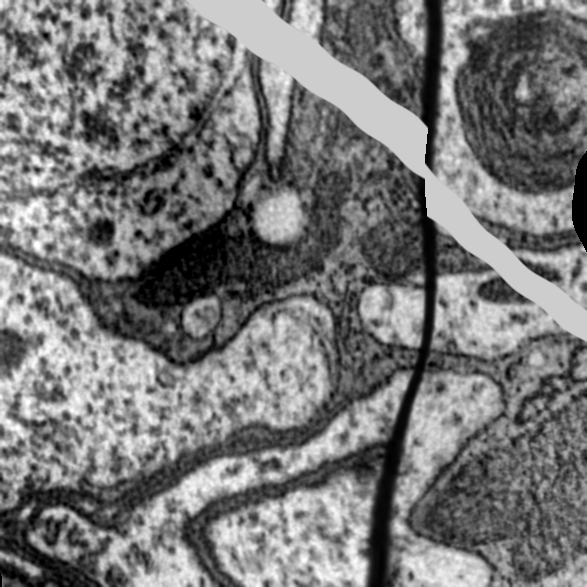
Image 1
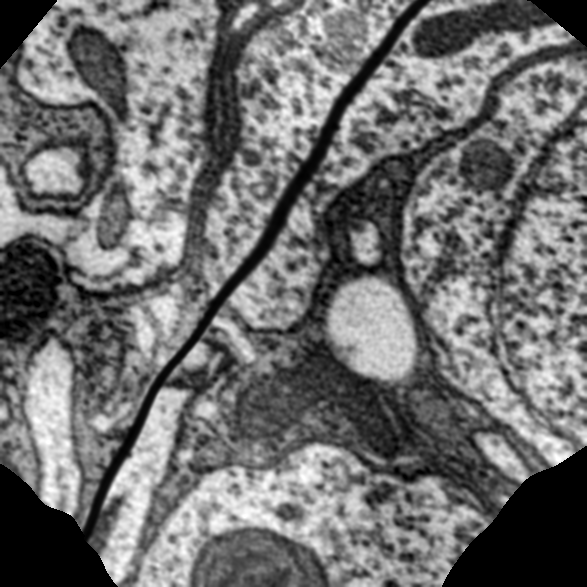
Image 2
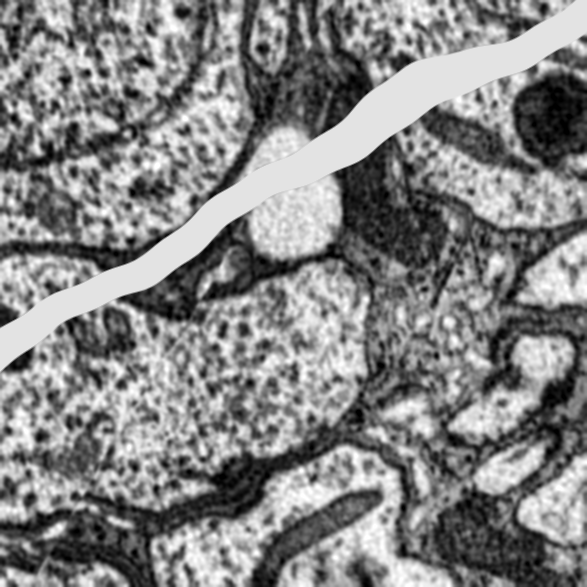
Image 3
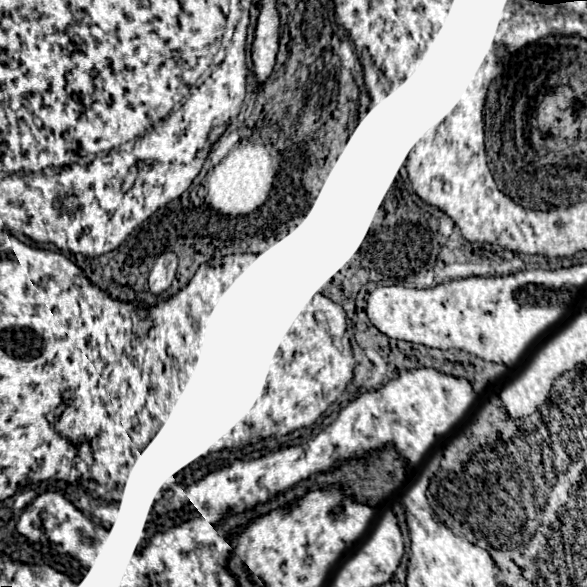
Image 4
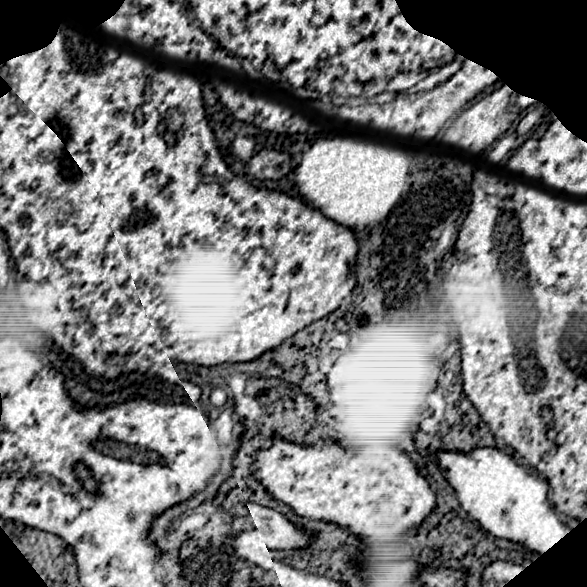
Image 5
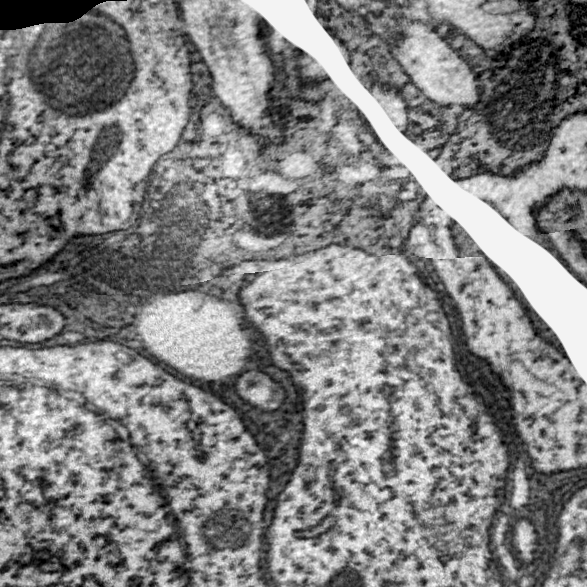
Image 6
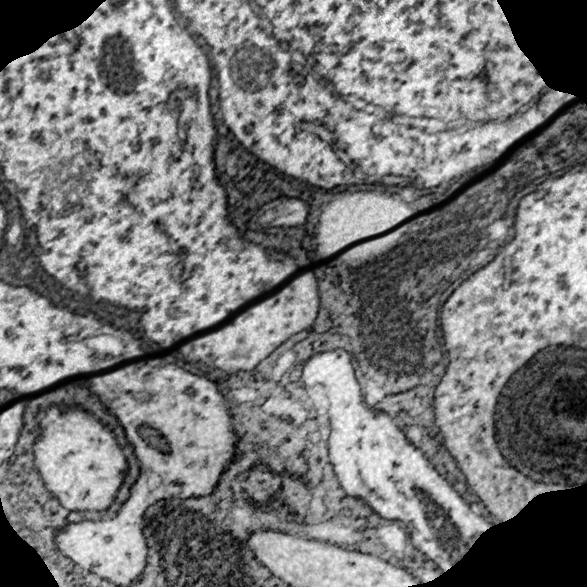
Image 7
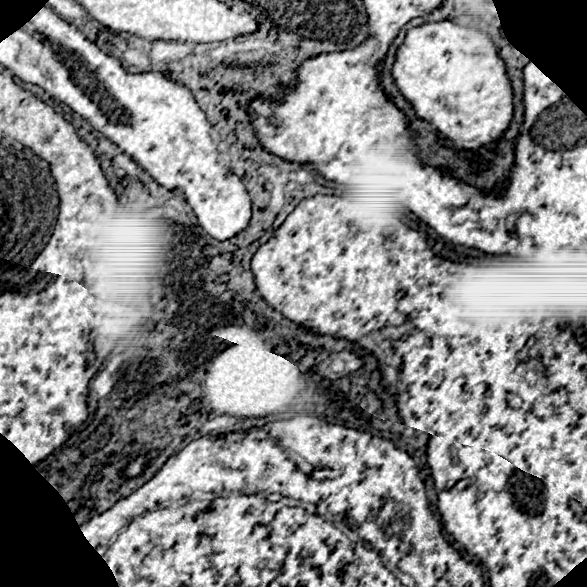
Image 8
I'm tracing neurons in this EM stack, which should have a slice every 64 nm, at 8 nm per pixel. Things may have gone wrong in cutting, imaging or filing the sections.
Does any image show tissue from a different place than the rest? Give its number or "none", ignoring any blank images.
none

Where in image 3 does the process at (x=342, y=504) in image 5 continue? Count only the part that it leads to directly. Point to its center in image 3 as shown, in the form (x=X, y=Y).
(x=541, y=363)

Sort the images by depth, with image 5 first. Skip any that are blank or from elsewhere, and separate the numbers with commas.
5, 3, 6, 2, 7, 8, 4, 1

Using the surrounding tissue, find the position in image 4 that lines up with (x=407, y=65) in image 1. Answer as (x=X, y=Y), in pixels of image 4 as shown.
(x=353, y=53)

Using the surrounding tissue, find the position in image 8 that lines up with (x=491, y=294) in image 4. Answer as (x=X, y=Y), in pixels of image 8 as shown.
(x=145, y=148)

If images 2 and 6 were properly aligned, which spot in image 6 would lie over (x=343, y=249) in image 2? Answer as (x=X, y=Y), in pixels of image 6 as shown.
(x=272, y=371)

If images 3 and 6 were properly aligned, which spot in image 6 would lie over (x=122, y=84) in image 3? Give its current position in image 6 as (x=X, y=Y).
(x=93, y=463)

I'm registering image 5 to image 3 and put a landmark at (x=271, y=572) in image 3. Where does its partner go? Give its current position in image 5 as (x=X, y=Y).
(x=58, y=451)

